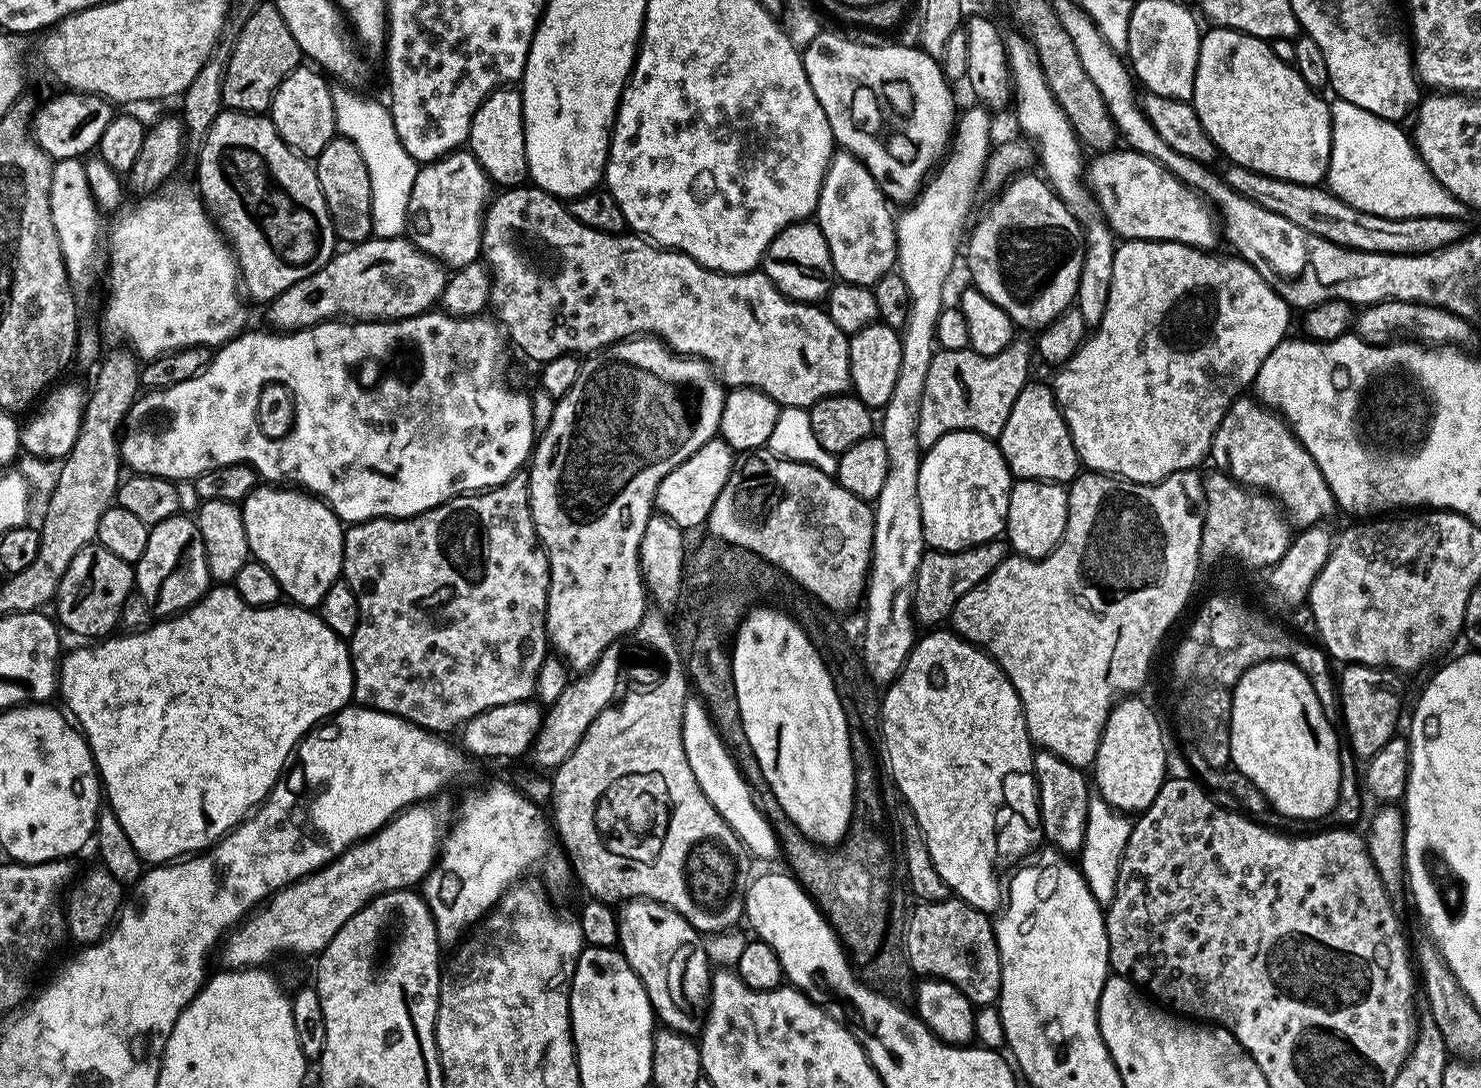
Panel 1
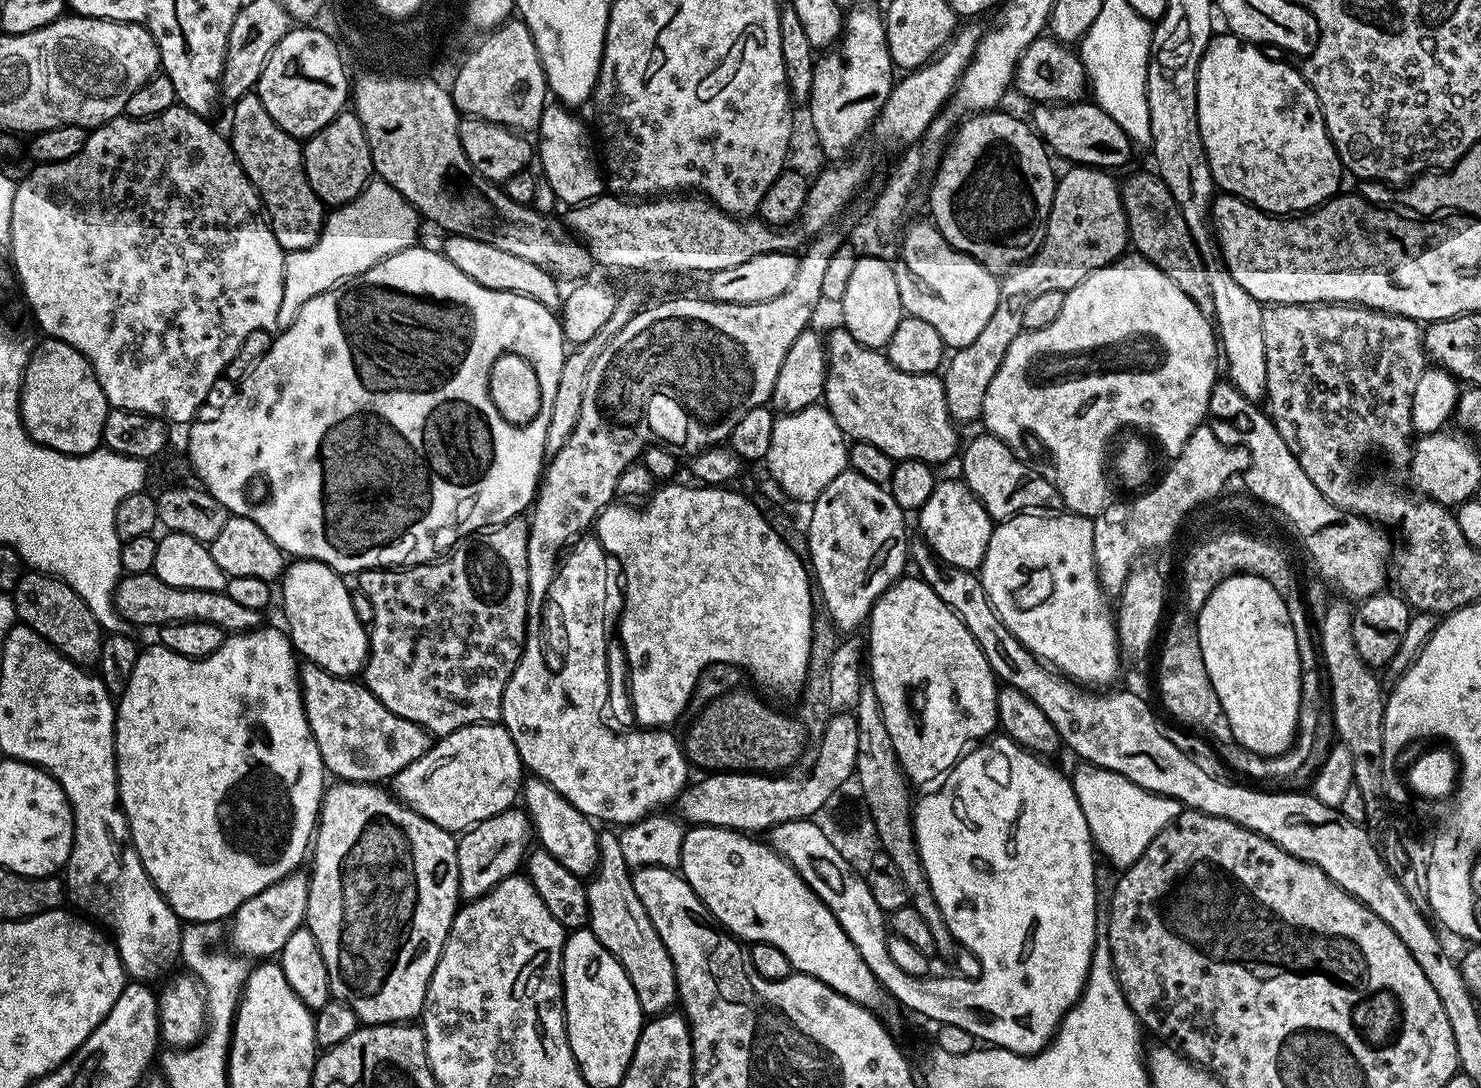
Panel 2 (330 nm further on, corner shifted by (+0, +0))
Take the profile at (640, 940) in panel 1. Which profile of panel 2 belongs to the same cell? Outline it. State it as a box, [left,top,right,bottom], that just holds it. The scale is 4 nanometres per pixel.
[522,778,600,878]

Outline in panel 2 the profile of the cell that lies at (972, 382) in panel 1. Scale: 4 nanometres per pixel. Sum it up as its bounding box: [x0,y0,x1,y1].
[942,166,1129,425]

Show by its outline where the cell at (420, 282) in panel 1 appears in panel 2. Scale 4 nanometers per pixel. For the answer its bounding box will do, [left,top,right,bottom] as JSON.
[442,234,562,310]

